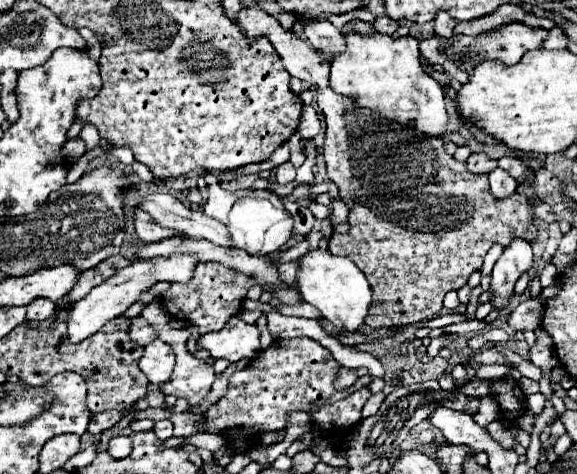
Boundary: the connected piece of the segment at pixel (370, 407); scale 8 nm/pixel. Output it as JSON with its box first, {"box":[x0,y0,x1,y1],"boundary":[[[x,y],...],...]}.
{"box":[362,392,384,418],"boundary":[[[378,392],[378,394],[372,394],[372,396],[368,398],[368,402],[366,402],[364,410],[362,410],[362,418],[366,418],[366,416],[372,416],[372,414],[376,414],[382,402],[384,402],[384,392]]]}

